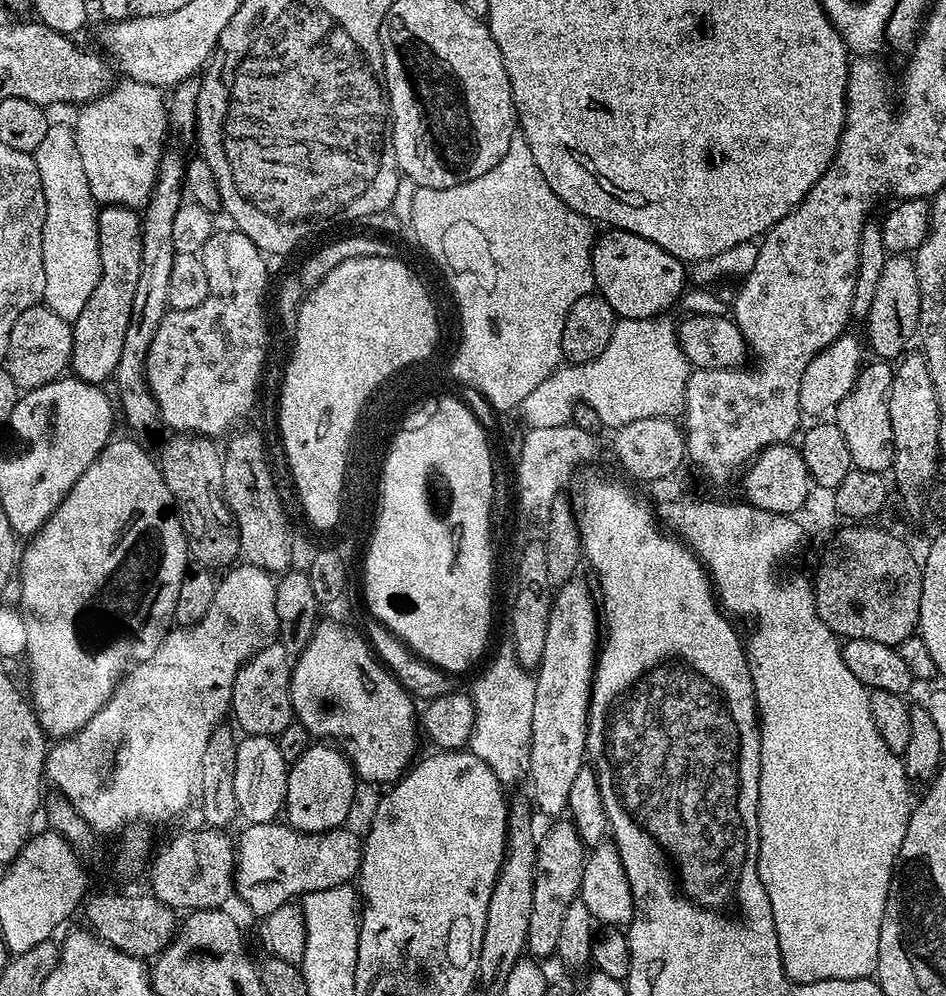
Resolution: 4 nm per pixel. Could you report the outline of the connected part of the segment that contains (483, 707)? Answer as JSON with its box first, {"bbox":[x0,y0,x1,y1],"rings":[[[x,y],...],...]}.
{"bbox":[468,643,537,786],"rings":[[[511,643],[504,644],[470,688],[475,706],[475,730],[468,748],[490,766],[501,784],[511,786],[528,776],[537,686],[535,675],[518,662],[515,648]]]}

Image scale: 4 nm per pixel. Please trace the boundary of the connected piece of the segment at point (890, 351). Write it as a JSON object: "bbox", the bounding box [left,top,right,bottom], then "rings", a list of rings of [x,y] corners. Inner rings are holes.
{"bbox":[867,254,920,362],"rings":[[[892,254],[880,268],[876,285],[872,288],[872,301],[868,304],[867,347],[876,351],[875,355],[889,362],[905,355],[908,343],[913,343],[920,327],[920,287],[916,261],[908,254]]]}

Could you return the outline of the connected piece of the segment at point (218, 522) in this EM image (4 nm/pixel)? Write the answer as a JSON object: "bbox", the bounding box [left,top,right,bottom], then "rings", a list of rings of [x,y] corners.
{"bbox":[158,434,241,566],"rings":[[[172,434],[160,448],[158,463],[162,478],[172,495],[180,524],[184,527],[184,537],[188,539],[191,559],[200,566],[228,566],[241,555],[240,536],[236,533],[228,503],[224,501],[224,458],[221,449],[212,444],[215,443],[207,436]]]}

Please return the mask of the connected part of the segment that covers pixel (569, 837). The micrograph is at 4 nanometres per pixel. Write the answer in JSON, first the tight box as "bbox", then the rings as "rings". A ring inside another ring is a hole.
{"bbox":[527,818,586,958],"rings":[[[556,818],[539,837],[536,845],[536,873],[534,874],[534,903],[530,909],[530,930],[527,951],[533,957],[550,958],[556,956],[558,937],[562,931],[562,921],[570,902],[578,899],[582,886],[586,847],[579,830],[568,818]]]}

